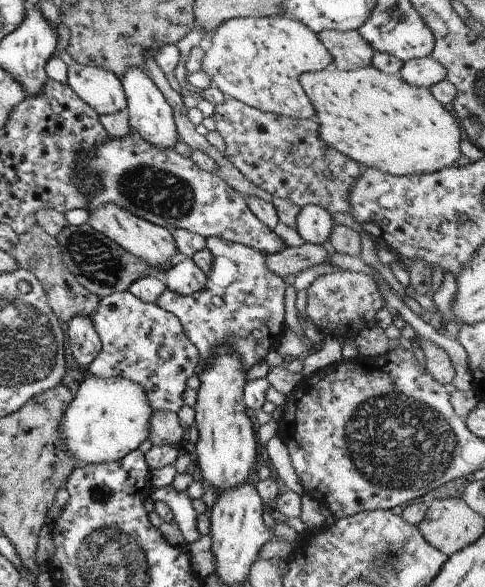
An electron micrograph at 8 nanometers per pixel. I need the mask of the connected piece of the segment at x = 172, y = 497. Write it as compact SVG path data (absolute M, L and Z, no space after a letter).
M172 485L169 487L156 488L150 495L154 502L163 501L172 509L174 521L177 522L185 539L185 544L193 543L201 539L202 534L197 529L197 514L192 499L187 492L175 491Z

